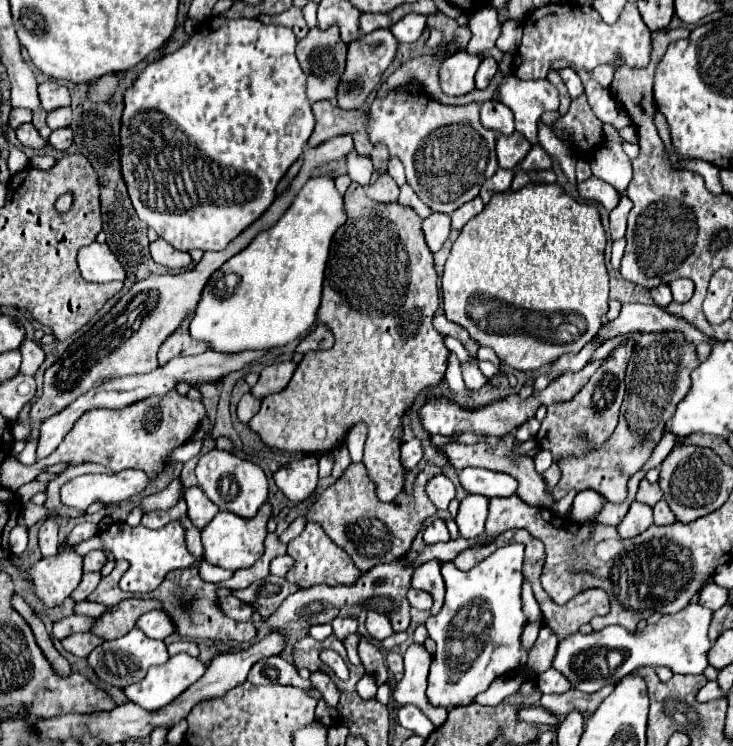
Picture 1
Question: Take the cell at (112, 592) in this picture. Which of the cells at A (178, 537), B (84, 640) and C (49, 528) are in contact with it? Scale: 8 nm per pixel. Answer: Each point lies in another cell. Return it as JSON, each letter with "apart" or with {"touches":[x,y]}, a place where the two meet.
{"A":{"touches":[121,577]},"B":"apart","C":"apart"}

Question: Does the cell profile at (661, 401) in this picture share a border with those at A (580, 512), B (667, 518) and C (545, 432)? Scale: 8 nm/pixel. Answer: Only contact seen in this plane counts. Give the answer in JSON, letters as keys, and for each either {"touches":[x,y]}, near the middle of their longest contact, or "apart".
{"A":{"touches":[595,491]},"B":"apart","C":{"touches":[618,413]}}

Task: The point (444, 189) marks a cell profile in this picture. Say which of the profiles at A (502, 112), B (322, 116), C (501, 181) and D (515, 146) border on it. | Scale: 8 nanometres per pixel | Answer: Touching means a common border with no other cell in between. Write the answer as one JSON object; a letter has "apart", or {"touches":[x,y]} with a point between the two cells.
{"A":{"touches":[482,123]},"B":{"touches":[368,129]},"C":{"touches":[485,182]},"D":{"touches":[496,151]}}

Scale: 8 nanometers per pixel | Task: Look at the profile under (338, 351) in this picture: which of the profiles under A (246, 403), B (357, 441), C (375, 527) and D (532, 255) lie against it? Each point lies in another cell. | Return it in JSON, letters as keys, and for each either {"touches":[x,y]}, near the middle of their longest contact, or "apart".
{"A":{"touches":[256,413]},"B":{"touches":[365,438]},"C":{"touches":[374,487]},"D":{"touches":[440,295]}}

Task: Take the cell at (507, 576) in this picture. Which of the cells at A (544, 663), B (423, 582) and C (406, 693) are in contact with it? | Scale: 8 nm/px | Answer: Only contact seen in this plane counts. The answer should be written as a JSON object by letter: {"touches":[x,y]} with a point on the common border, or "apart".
{"A":{"touches":[527,656]},"B":{"touches":[445,590]},"C":{"touches":[427,686]}}

